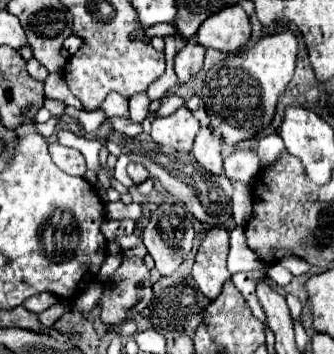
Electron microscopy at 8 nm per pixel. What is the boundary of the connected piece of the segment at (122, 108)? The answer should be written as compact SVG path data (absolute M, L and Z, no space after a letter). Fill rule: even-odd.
M110 93L108 99L98 107L102 111L106 111L106 117L130 117L128 115L128 99L124 99L118 93ZM118 101L118 103L116 103Z

